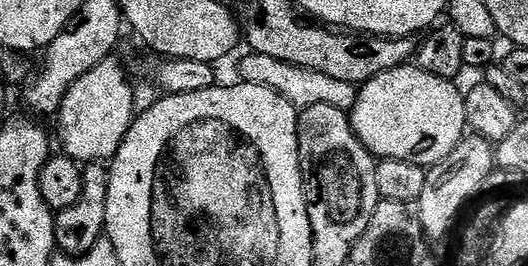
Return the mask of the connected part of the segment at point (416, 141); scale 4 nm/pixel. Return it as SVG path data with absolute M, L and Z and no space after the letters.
M414 63L406 65L398 65L395 69L385 71L381 75L377 75L373 79L369 79L355 94L355 106L349 111L351 126L357 135L357 139L365 148L367 148L371 156L376 159L401 159L402 161L411 161L414 165L422 165L424 167L434 167L439 162L444 161L453 151L453 147L457 147L457 143L462 141L468 132L467 123L467 102L465 100L464 90L458 89L455 81L446 81L437 75L429 75L429 71L421 71L419 66Z

